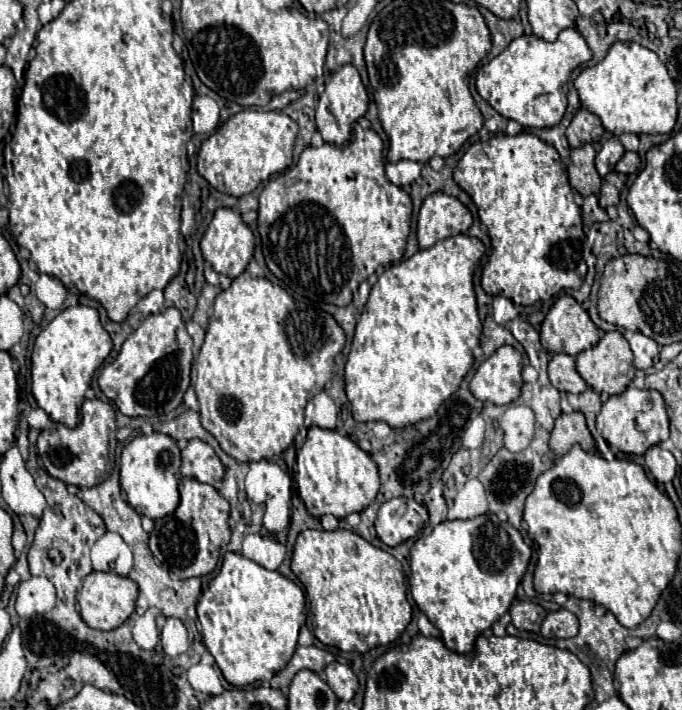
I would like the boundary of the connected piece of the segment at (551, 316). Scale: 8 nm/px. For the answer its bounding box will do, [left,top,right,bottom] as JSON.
[541,294,599,356]

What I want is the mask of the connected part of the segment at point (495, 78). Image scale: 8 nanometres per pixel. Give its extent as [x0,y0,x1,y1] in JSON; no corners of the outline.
[477,28,591,128]

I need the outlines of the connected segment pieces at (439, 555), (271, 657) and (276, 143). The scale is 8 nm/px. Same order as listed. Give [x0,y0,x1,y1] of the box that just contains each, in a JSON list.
[[411,512,531,654],[197,552,305,686],[197,110,297,198]]

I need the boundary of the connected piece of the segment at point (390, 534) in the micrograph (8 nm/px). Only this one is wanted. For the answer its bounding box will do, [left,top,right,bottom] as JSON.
[375,498,429,546]

